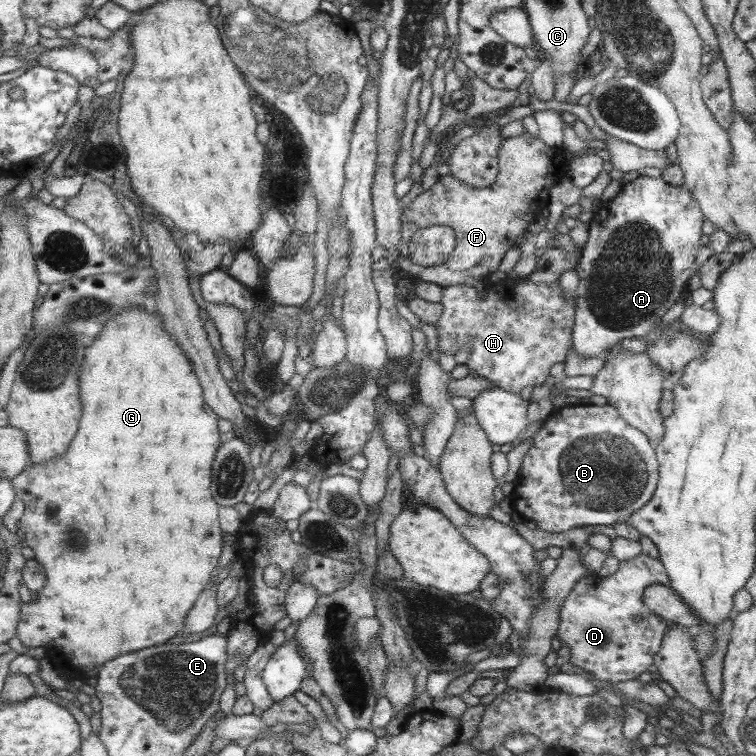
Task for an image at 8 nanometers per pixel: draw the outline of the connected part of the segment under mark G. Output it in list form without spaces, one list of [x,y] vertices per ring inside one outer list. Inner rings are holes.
[[[127,306],[122,309],[115,317],[109,318],[104,324],[104,328],[96,336],[95,342],[91,343],[91,346],[87,344],[87,348],[84,352],[85,366],[81,366],[81,372],[79,376],[79,389],[80,389],[80,404],[85,412],[85,418],[80,417],[80,426],[77,429],[76,436],[72,438],[72,442],[69,445],[67,452],[59,457],[53,457],[53,459],[35,465],[28,465],[28,468],[23,473],[19,474],[13,479],[15,484],[15,492],[19,499],[25,504],[25,511],[17,526],[24,532],[25,539],[23,541],[27,547],[33,551],[34,559],[44,567],[45,570],[45,585],[37,591],[37,598],[35,601],[28,602],[22,606],[20,626],[17,628],[17,638],[22,642],[25,647],[43,647],[49,658],[50,664],[53,668],[63,674],[67,674],[70,679],[78,677],[81,680],[89,677],[96,677],[100,673],[101,666],[105,662],[116,658],[119,654],[126,654],[129,652],[137,652],[137,650],[148,649],[151,646],[161,645],[173,637],[177,637],[184,630],[184,621],[187,612],[191,609],[191,606],[195,603],[198,595],[207,586],[209,582],[209,576],[211,572],[215,570],[215,564],[217,564],[217,558],[221,554],[221,530],[219,530],[219,522],[217,522],[217,504],[211,500],[211,494],[209,494],[209,482],[211,482],[211,460],[214,459],[217,447],[219,447],[219,432],[217,432],[217,417],[215,412],[211,410],[207,403],[203,402],[203,388],[200,386],[199,379],[196,377],[195,370],[192,363],[184,354],[184,351],[180,348],[180,344],[176,342],[172,336],[164,330],[164,319],[161,318],[157,312],[152,309],[137,310],[137,306]]]

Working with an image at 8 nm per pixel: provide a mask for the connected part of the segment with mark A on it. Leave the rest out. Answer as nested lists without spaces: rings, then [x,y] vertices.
[[[639,176],[595,211],[588,224],[588,236],[577,260],[577,288],[573,298],[575,321],[571,341],[575,352],[593,358],[608,352],[628,338],[643,337],[658,324],[663,313],[679,301],[689,276],[695,272],[695,252],[699,248],[704,213],[683,188],[667,186],[661,178]]]

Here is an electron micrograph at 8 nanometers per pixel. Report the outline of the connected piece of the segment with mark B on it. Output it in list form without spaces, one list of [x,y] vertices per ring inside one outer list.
[[[580,404],[575,406],[564,406],[560,409],[555,408],[551,410],[548,416],[543,420],[535,437],[532,438],[530,442],[530,447],[521,459],[518,474],[514,482],[515,486],[513,486],[508,498],[509,503],[511,503],[510,510],[517,512],[522,519],[535,522],[537,529],[548,533],[562,533],[579,526],[613,526],[615,523],[625,522],[627,517],[635,513],[636,510],[643,508],[643,506],[651,500],[652,494],[656,490],[656,482],[657,462],[655,462],[653,448],[651,448],[649,442],[647,442],[647,435],[645,435],[643,431],[637,430],[636,427],[625,422],[624,418],[615,407],[608,405],[594,406],[590,404]]]

